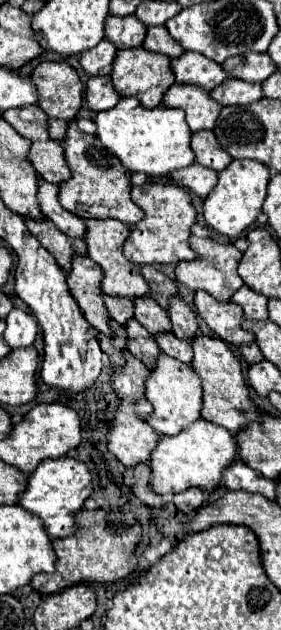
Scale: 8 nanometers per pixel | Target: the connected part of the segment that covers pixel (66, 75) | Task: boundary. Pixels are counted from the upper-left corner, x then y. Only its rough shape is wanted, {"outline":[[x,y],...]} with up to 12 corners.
{"outline":[[40,62],[30,78],[48,134],[62,140],[82,106],[82,82],[66,62]]}

